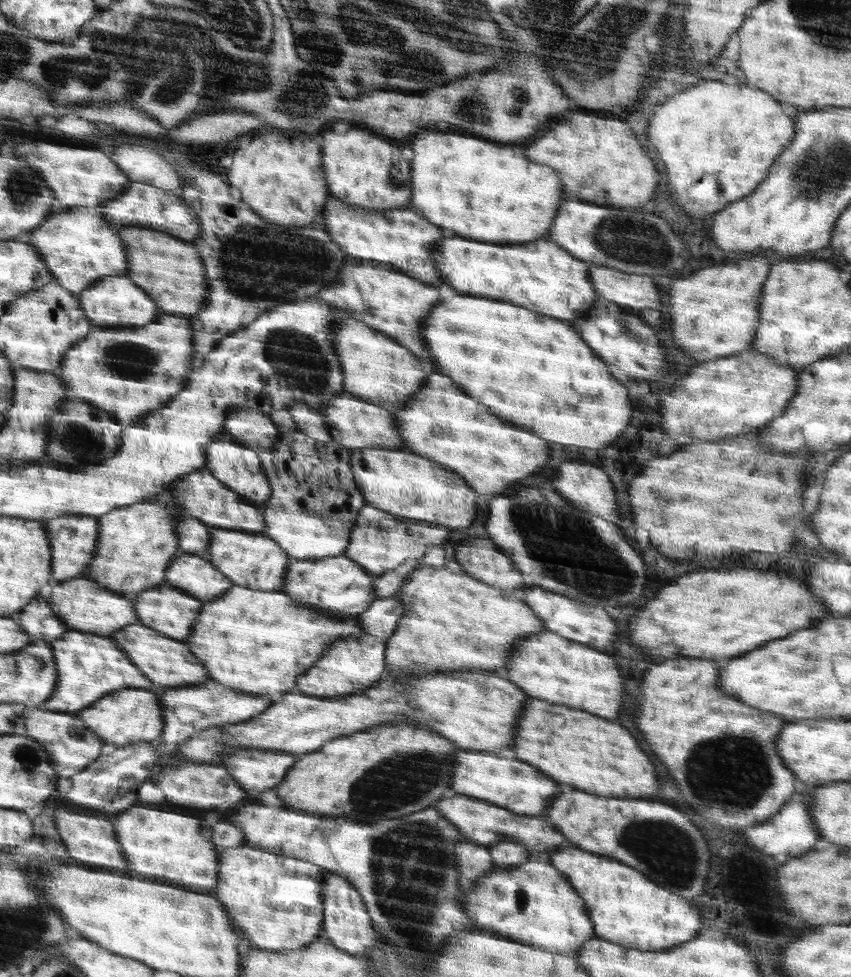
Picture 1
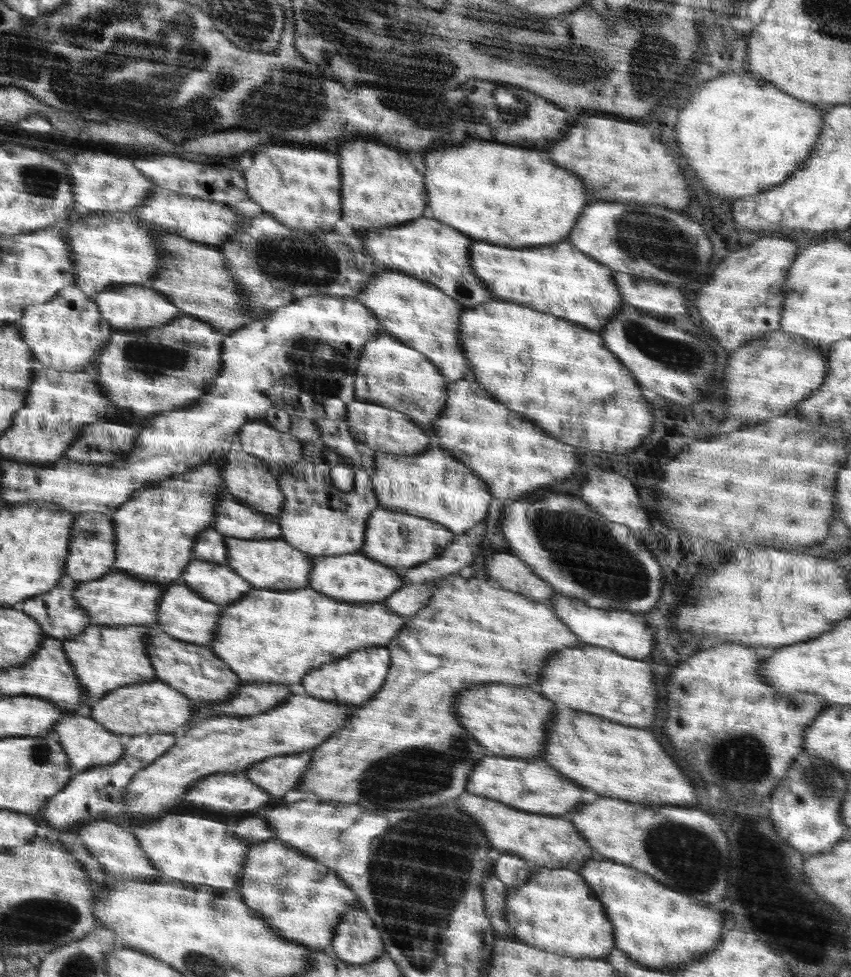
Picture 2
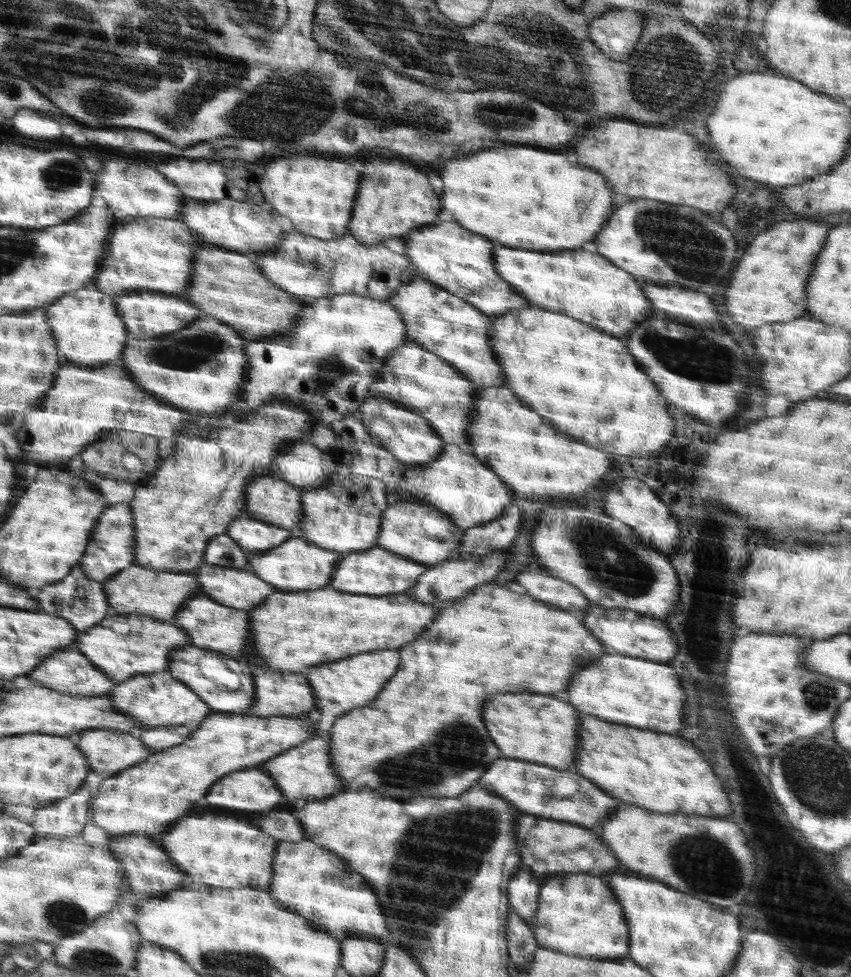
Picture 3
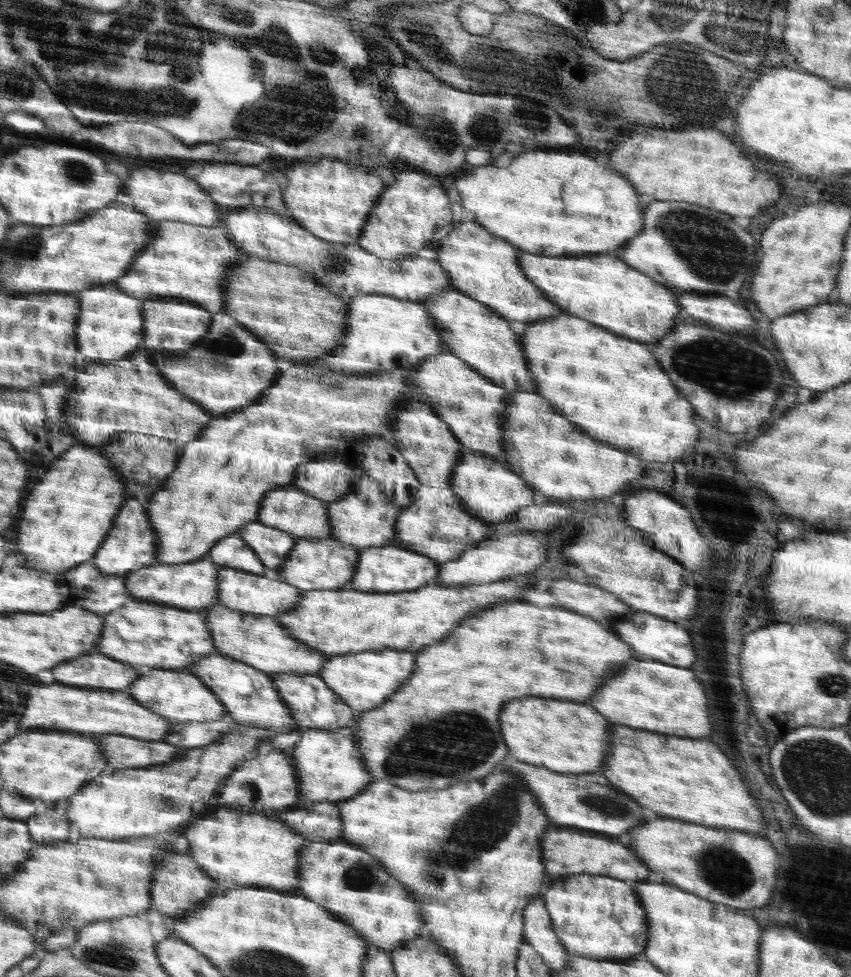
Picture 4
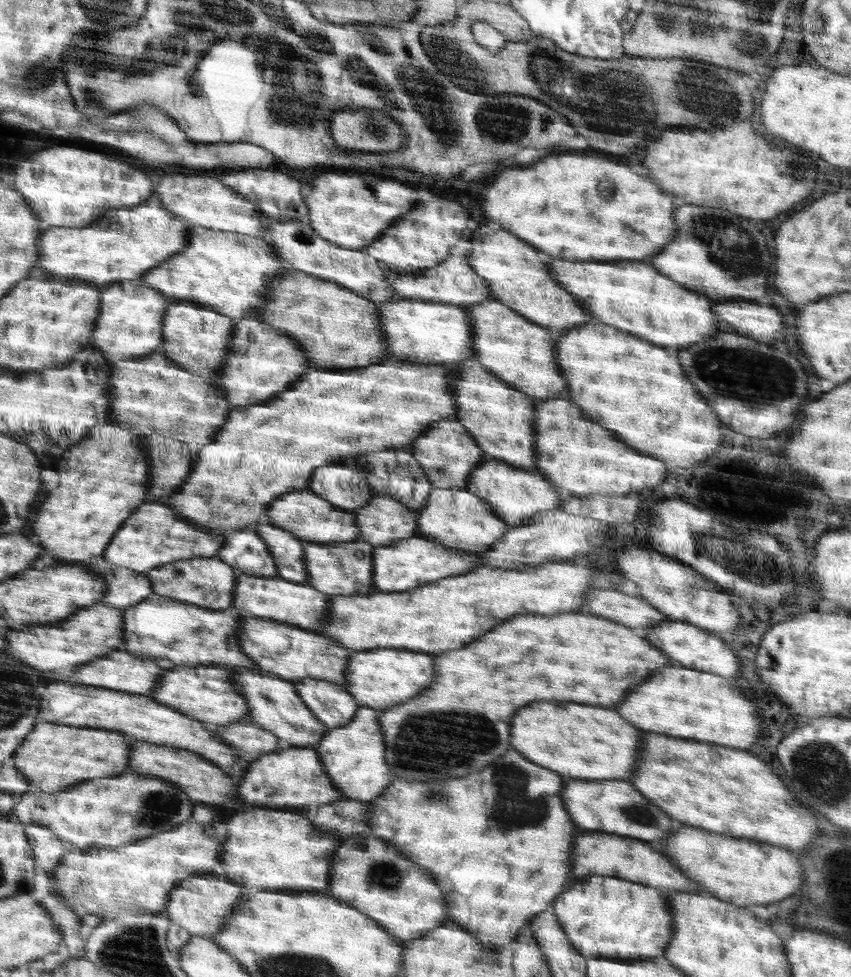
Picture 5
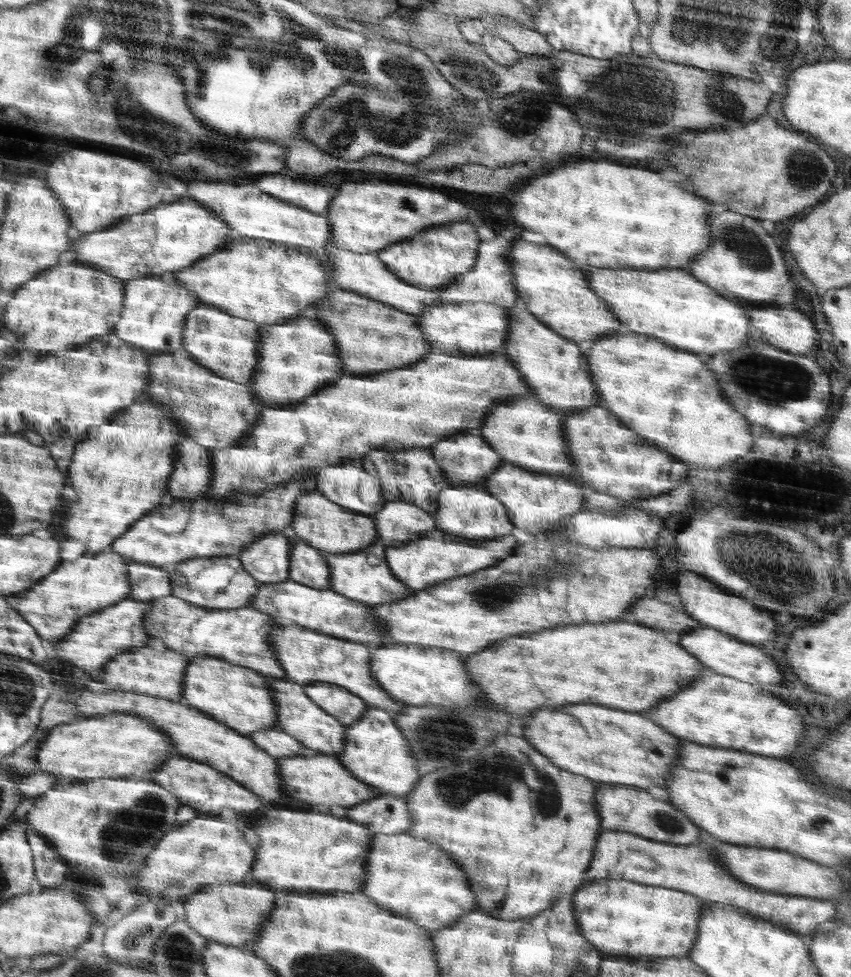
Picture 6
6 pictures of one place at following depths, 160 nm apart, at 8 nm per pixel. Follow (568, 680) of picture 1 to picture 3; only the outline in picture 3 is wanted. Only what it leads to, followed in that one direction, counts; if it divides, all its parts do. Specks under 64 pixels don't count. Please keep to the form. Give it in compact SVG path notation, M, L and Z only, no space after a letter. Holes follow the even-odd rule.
M606 650L605 656L598 658L594 666L588 666L586 670L582 670L582 674L574 678L574 686L570 686L570 690L566 690L564 696L568 696L568 702L574 702L578 710L606 718L608 722L618 722L618 724L638 726L638 728L646 726L646 730L658 730L668 734L678 732L684 722L684 718L680 716L684 708L684 694L680 688L680 680L670 666L658 664L650 659L616 654L610 650Z

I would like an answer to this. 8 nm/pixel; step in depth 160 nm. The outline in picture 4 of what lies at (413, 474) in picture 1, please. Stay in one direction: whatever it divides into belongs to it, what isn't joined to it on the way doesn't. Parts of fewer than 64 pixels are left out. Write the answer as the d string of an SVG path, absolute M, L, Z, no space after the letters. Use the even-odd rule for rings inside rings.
M464 448L464 454L451 479L450 487L472 516L487 523L514 521L524 508L534 505L532 486L512 468L506 467L498 458Z

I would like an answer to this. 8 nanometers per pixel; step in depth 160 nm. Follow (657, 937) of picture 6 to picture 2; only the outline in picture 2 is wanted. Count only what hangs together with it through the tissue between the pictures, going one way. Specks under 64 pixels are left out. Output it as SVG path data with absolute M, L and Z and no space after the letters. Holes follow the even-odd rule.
M533 868L528 884L507 888L504 919L518 941L574 958L602 959L616 948L614 926L607 909L577 869Z

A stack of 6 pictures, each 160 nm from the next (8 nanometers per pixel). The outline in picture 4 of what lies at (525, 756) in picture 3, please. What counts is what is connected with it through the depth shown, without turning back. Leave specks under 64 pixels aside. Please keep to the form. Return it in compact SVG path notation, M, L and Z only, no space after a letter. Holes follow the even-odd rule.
M520 698L502 710L502 730L506 730L509 753L516 760L557 773L600 772L608 752L610 722L586 704L554 698Z

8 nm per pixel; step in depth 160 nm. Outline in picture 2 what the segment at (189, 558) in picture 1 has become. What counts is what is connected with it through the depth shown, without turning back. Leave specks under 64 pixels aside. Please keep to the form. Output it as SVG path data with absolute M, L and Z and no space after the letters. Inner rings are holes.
M194 558L179 582L185 583L198 595L210 599L210 602L226 606L240 601L246 594L254 590L252 583L234 571L232 567L213 562L200 562Z

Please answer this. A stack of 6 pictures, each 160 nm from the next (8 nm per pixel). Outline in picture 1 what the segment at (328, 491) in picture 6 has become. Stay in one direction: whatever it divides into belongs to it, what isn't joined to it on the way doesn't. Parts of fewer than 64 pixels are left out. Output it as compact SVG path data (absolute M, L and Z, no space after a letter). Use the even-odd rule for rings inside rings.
M234 408L226 418L225 428L226 434L236 442L250 447L250 450L255 450L258 454L270 452L281 435L269 415L250 408Z

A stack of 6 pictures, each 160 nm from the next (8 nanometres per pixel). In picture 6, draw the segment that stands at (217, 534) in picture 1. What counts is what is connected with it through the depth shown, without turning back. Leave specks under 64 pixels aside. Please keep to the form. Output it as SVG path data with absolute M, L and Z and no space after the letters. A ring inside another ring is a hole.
M377 541L376 544L370 545L362 552L326 554L332 571L332 585L329 589L346 595L346 598L357 599L370 605L382 605L387 602L404 600L404 596L413 596L414 590L393 574L387 561L386 548Z

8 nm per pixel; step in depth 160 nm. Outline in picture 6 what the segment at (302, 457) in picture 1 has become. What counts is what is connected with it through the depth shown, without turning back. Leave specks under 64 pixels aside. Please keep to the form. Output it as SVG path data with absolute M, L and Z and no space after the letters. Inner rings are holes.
M387 502L385 508L372 517L380 533L378 542L387 548L417 540L437 528L434 516L408 502Z

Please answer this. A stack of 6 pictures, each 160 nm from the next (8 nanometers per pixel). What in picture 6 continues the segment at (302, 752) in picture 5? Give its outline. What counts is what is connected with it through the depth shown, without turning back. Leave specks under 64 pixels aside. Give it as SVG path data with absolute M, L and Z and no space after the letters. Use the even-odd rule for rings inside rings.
M306 752L297 757L276 758L280 763L281 782L285 785L286 802L306 802L310 805L351 807L382 796L382 792L362 782L336 757Z

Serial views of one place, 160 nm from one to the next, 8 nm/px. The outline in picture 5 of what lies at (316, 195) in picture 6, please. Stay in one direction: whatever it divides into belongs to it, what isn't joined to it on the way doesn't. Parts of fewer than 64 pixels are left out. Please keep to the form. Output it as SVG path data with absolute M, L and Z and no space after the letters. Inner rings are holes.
M246 170L246 172L230 172L224 176L217 175L222 184L228 186L230 190L236 190L244 198L250 198L271 220L287 221L300 220L302 224L310 224L309 210L304 204L304 194L308 188L296 180L290 178L284 172L270 172L270 170Z

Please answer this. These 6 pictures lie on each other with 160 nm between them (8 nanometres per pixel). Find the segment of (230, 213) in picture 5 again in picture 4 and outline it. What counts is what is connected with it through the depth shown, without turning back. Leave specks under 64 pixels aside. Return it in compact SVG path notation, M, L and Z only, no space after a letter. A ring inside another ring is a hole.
M136 168L126 180L125 194L132 198L132 204L137 210L156 221L178 221L216 227L220 226L221 218L226 214L197 180L190 179L179 170Z

